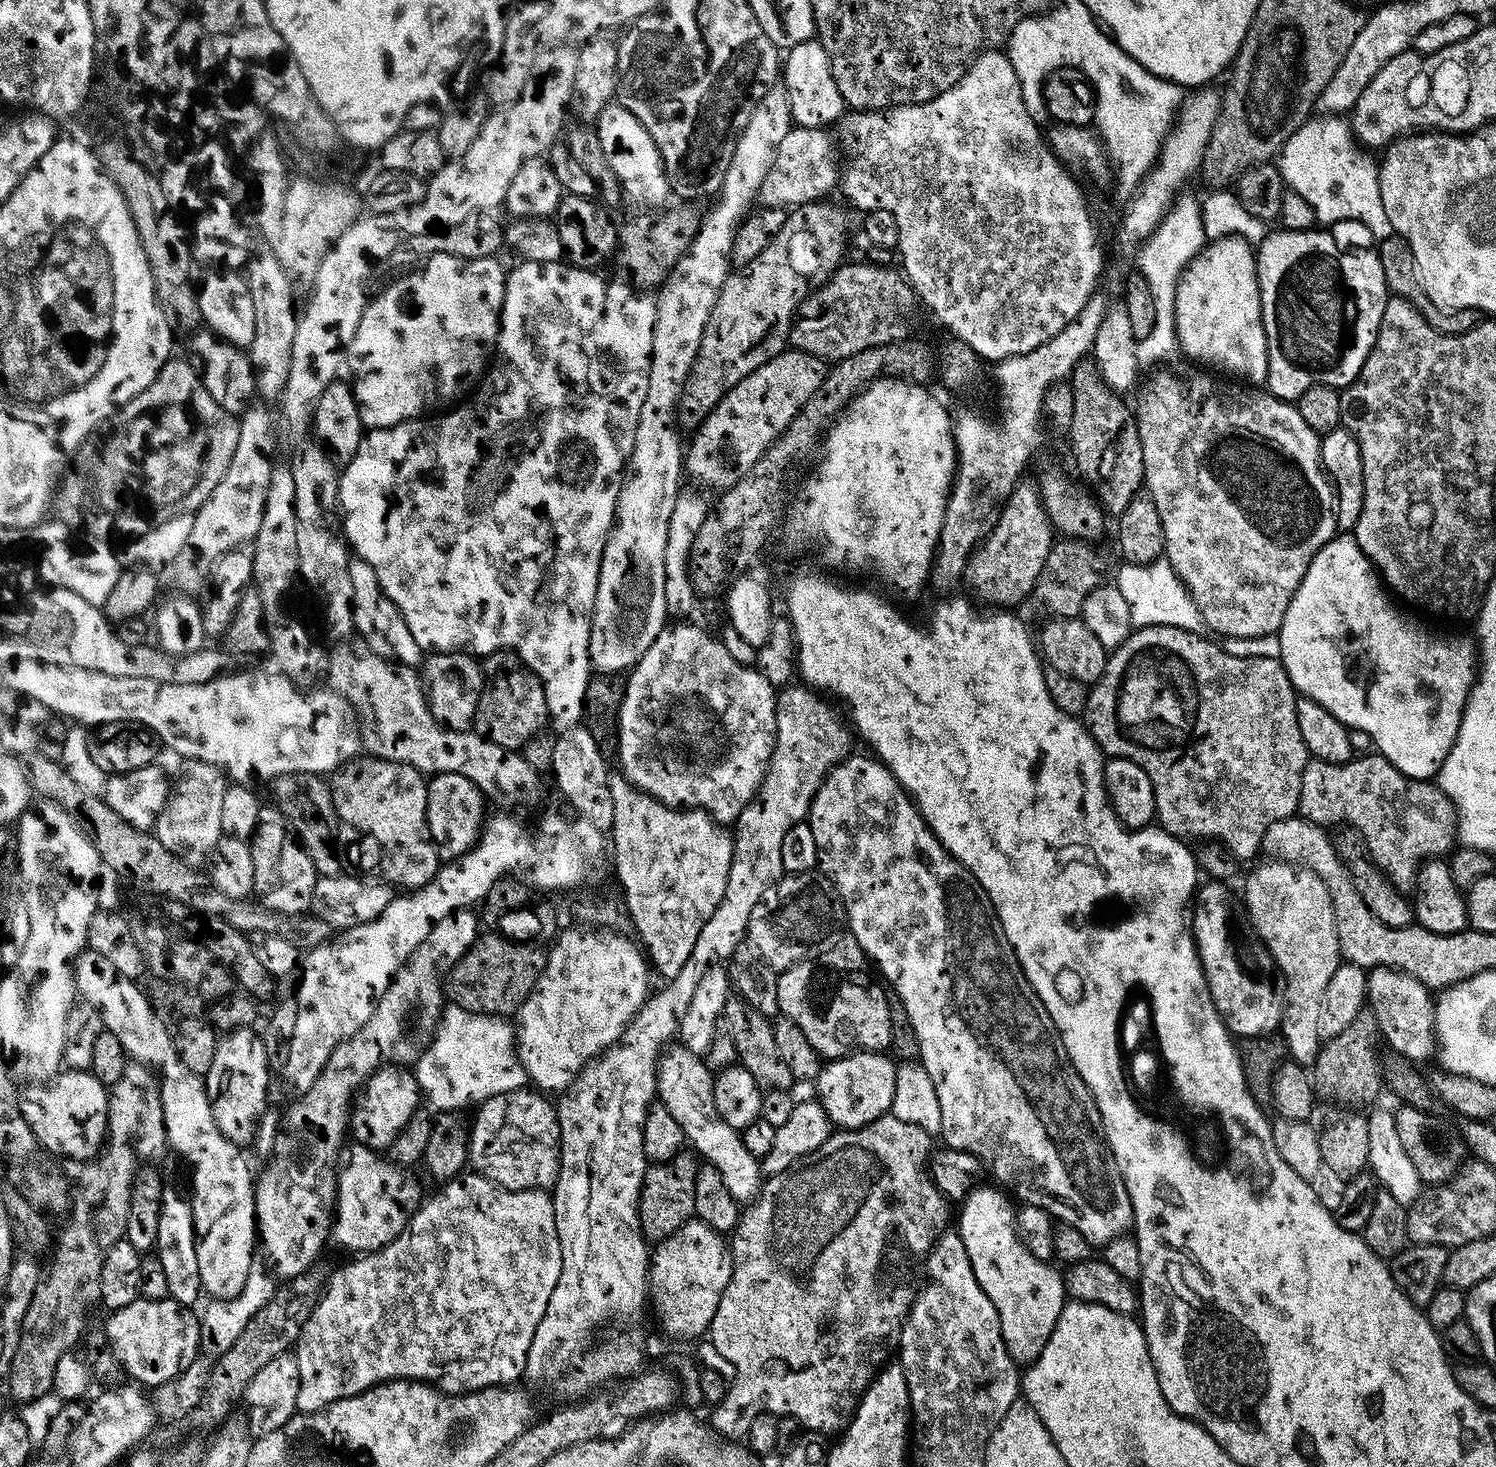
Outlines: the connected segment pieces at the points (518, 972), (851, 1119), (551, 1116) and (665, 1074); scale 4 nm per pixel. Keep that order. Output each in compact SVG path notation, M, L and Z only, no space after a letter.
M495 931L487 932L476 937L474 946L470 946L470 950L466 950L464 957L447 973L446 996L455 1007L464 1008L467 1012L483 1012L489 1016L508 1018L520 1011L521 1002L532 992L540 971L544 969L546 956L532 944L519 944L516 941L519 939Z
M853 1052L850 1056L844 1056L841 1060L827 1061L820 1069L820 1075L814 1081L815 1095L821 1106L826 1110L829 1121L837 1129L851 1130L872 1124L880 1116L885 1115L891 1109L894 1090L896 1089L896 1077L898 1069L892 1065L892 1060L884 1052Z
M527 1087L519 1088L513 1092L507 1092L506 1094L498 1094L497 1096L492 1096L490 1099L483 1101L479 1105L478 1111L480 1113L476 1116L476 1128L471 1129L470 1132L470 1164L471 1167L476 1168L475 1171L481 1176L485 1176L488 1180L494 1181L495 1184L499 1184L501 1188L509 1188L517 1192L518 1190L526 1190L527 1188L539 1188L541 1190L551 1190L556 1186L556 1179L560 1173L560 1123L558 1122L558 1114L556 1113L557 1105L552 1104L547 1095L540 1090L531 1090L528 1092Z
M683 1044L667 1047L658 1061L657 1099L666 1106L683 1130L691 1147L722 1174L726 1188L741 1197L748 1184L761 1179L759 1159L750 1154L740 1138L740 1132L724 1122L714 1102L714 1074L708 1064Z

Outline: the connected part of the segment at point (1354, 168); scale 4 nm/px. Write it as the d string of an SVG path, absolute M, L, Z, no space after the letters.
M1328 114L1323 118L1309 119L1307 124L1296 129L1295 134L1279 151L1278 167L1285 185L1302 198L1306 198L1306 202L1310 202L1321 225L1332 226L1328 224L1340 224L1343 220L1357 220L1366 231L1373 232L1376 236L1391 237L1393 231L1390 218L1386 218L1386 209L1382 206L1380 170L1377 161L1375 159L1372 161L1367 154L1369 155L1354 139L1351 123L1339 115Z

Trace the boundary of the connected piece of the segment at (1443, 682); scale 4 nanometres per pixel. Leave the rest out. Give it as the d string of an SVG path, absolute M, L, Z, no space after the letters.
M1337 534L1332 537L1330 542L1326 542L1326 546L1322 546L1322 550L1318 550L1318 554L1312 559L1306 570L1304 581L1298 586L1298 590L1286 610L1286 618L1278 633L1280 654L1284 661L1284 669L1287 670L1289 678L1300 696L1309 696L1314 702L1326 706L1326 710L1330 710L1330 714L1334 714L1334 718L1338 718L1349 729L1366 730L1366 734L1370 734L1375 751L1387 758L1398 770L1402 770L1402 774L1415 780L1432 780L1439 773L1450 750L1456 745L1456 735L1460 729L1464 707L1478 675L1478 648L1473 637L1471 640L1468 636L1443 636L1440 632L1431 632L1430 629L1423 628L1418 621L1403 616L1392 605L1391 599L1393 600L1393 597L1389 595L1385 585L1378 579L1376 569L1372 567L1366 554L1362 554L1355 535Z

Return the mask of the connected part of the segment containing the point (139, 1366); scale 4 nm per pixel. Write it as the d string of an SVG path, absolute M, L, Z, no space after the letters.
M163 1299L135 1300L129 1306L111 1313L106 1324L109 1351L113 1353L123 1373L146 1388L156 1387L176 1377L186 1366L199 1359L202 1350L199 1315L176 1300Z

